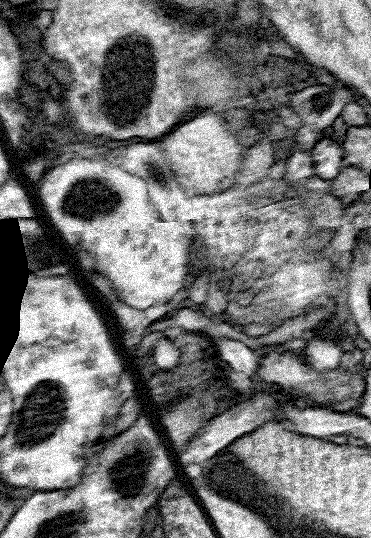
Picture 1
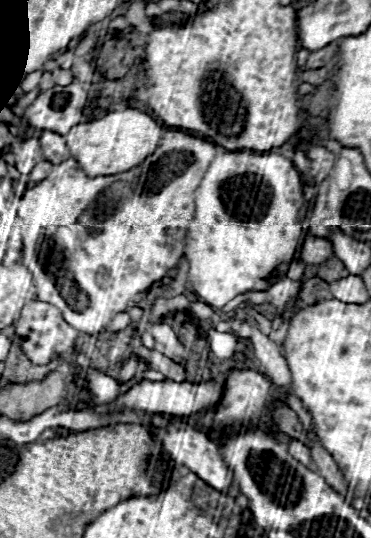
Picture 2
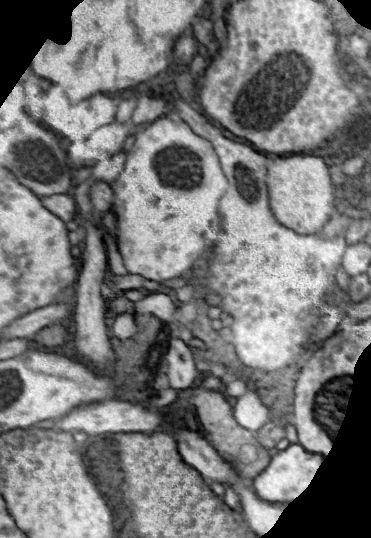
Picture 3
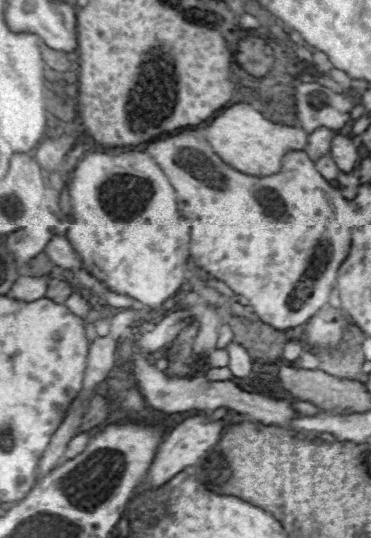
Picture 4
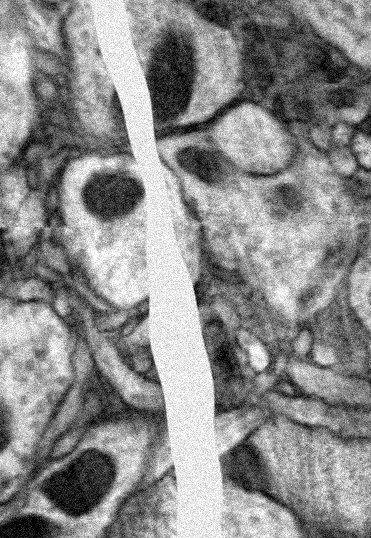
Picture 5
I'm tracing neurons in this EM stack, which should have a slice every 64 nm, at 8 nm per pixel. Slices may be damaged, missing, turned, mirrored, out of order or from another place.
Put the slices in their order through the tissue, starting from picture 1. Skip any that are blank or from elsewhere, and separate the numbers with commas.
1, 3, 5, 4, 2

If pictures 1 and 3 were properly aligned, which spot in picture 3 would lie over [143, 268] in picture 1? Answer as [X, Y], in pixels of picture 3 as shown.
[152, 239]

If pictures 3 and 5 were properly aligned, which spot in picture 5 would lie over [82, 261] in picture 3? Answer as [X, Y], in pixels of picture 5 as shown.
[78, 324]

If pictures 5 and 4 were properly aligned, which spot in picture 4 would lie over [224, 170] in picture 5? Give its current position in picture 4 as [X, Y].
[218, 171]

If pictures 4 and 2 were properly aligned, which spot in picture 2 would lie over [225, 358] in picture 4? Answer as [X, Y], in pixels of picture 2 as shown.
[145, 358]

